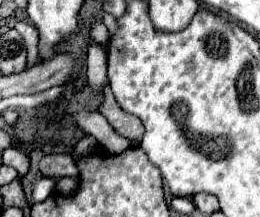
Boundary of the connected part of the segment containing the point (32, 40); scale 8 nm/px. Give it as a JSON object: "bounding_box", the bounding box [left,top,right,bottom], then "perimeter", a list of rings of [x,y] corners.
{"bounding_box":[16,21,38,69],"perimeter":[[[19,21],[18,24],[16,24],[16,30],[18,30],[20,36],[24,38],[24,46],[27,51],[26,69],[29,69],[36,64],[38,56],[38,32],[34,25],[25,21]]]}

